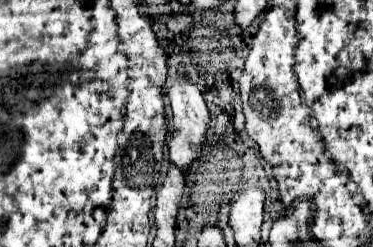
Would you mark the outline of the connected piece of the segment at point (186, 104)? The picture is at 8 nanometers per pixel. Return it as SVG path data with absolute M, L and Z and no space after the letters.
M176 81L166 93L170 97L172 115L174 115L174 131L168 139L170 161L172 161L174 167L178 167L182 173L186 173L188 167L192 165L192 161L198 159L202 149L204 149L206 131L208 131L208 123L210 123L210 113L208 113L208 107L206 107L204 97L198 91L198 87L188 83L188 81Z

